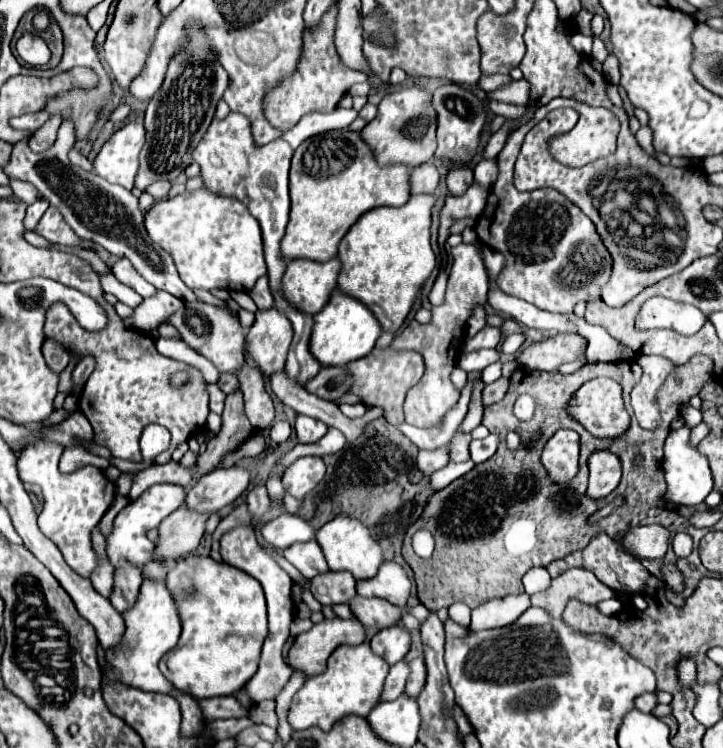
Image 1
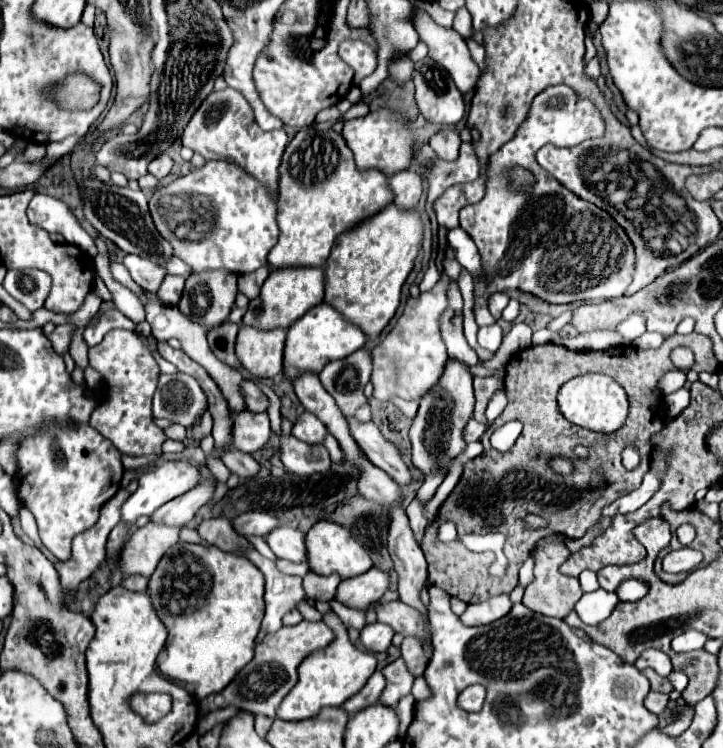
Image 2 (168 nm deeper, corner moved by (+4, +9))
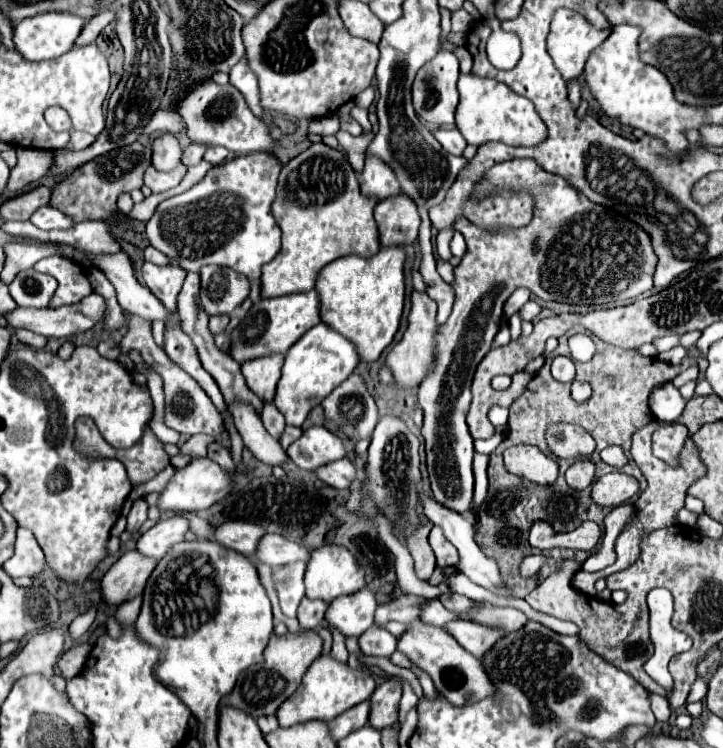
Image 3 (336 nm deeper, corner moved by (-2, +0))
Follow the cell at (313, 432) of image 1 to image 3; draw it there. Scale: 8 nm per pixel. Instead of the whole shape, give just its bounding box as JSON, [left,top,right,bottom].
[288,427,346,471]

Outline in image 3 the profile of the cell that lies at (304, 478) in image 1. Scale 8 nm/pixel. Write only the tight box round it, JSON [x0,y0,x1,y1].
[314,457,356,489]

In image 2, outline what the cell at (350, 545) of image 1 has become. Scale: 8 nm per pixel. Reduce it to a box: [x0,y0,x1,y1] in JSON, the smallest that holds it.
[306,520,372,578]

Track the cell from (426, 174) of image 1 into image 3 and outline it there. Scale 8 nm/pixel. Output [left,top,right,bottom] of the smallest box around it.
[374,193,420,247]

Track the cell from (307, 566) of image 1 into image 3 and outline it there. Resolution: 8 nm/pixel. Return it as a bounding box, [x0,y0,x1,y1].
[254,533,310,567]

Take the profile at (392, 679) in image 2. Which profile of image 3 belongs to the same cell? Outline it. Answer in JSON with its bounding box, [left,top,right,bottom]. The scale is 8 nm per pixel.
[368,681,402,731]

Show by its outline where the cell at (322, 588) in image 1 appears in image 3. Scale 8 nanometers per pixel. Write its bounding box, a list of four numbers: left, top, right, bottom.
[298,599,328,629]

